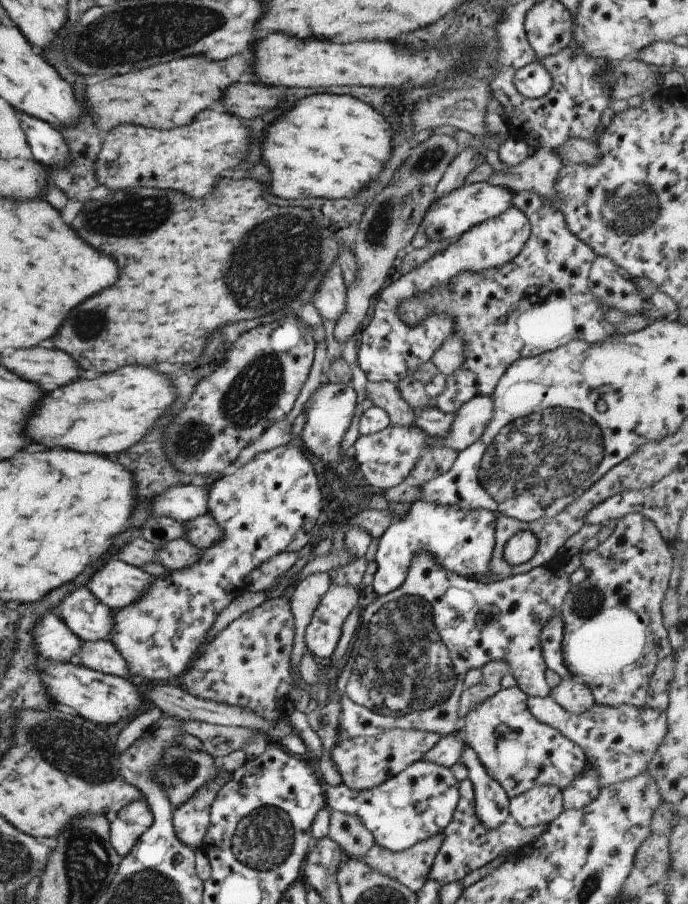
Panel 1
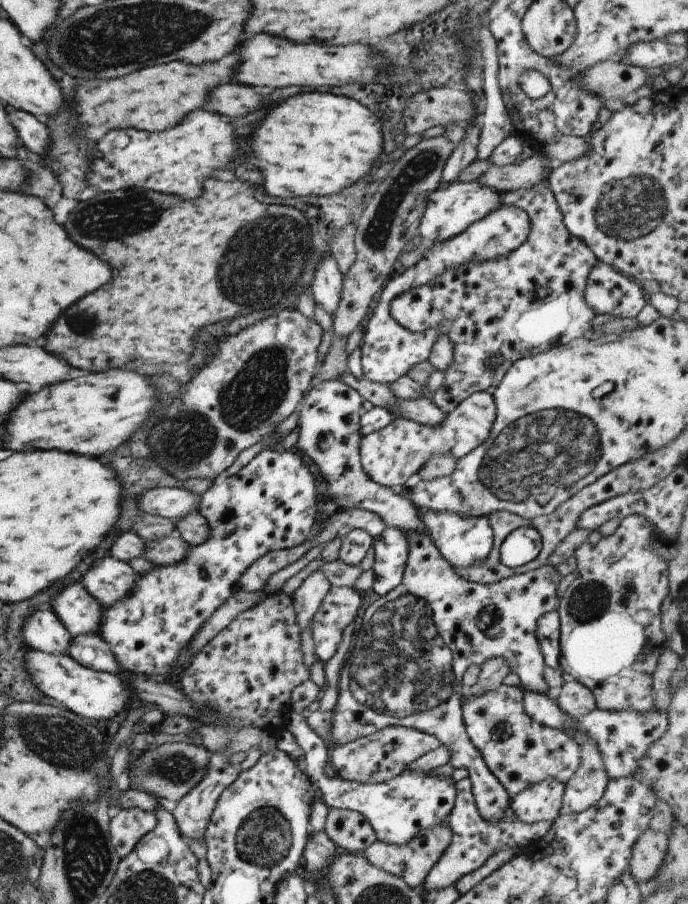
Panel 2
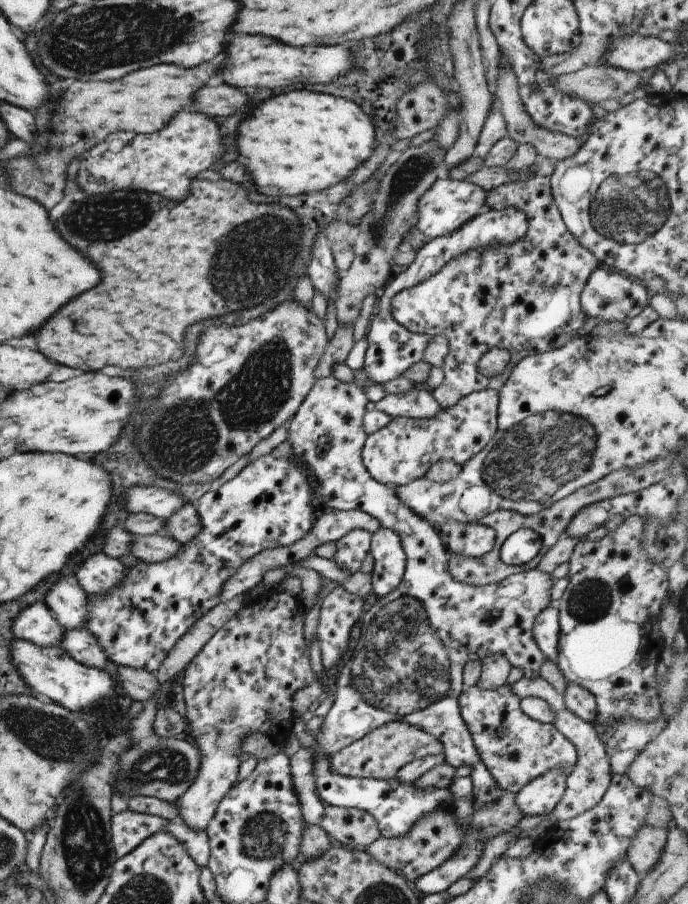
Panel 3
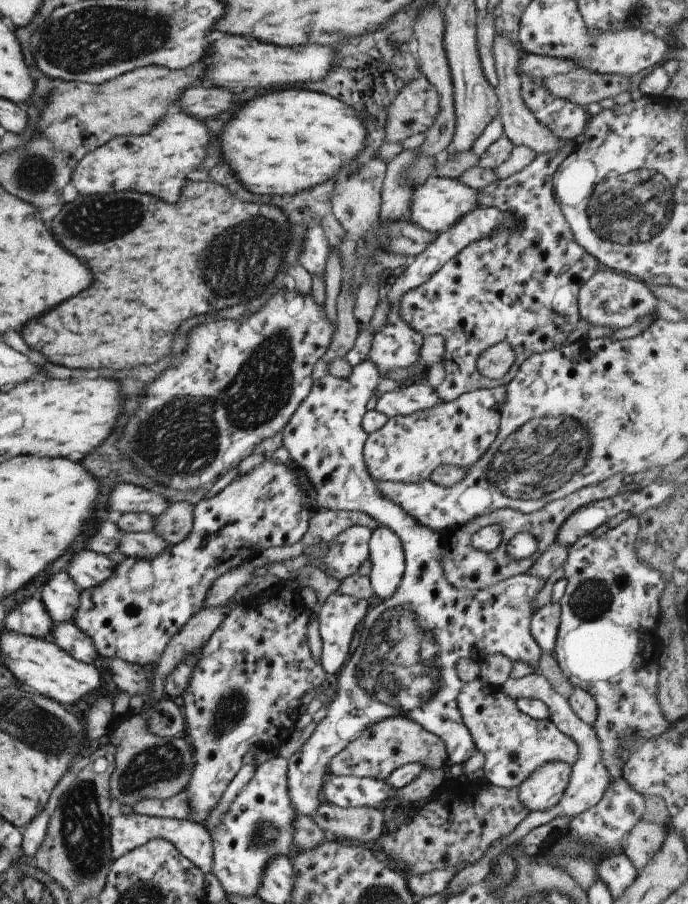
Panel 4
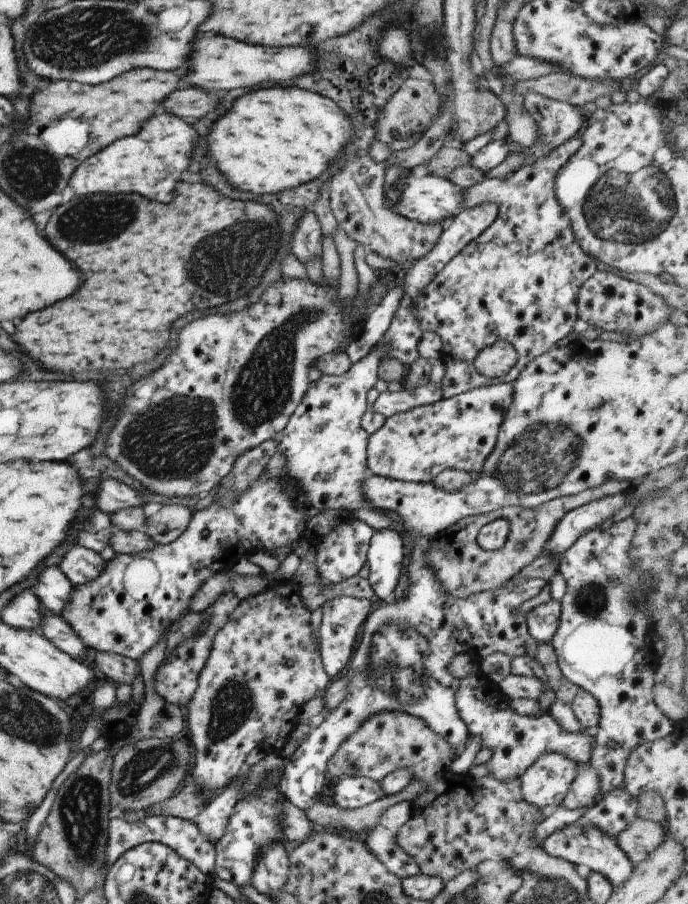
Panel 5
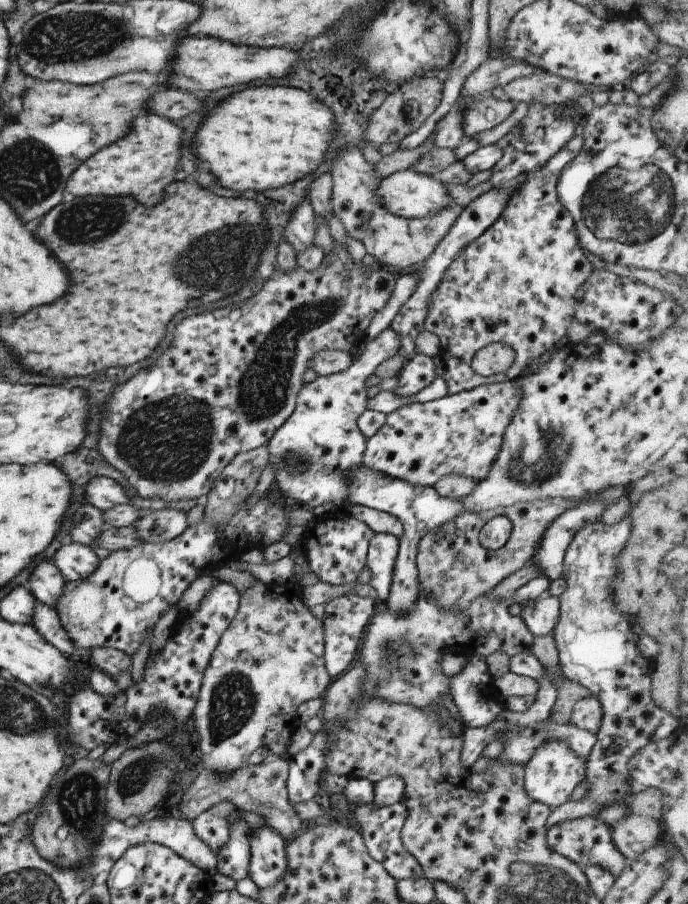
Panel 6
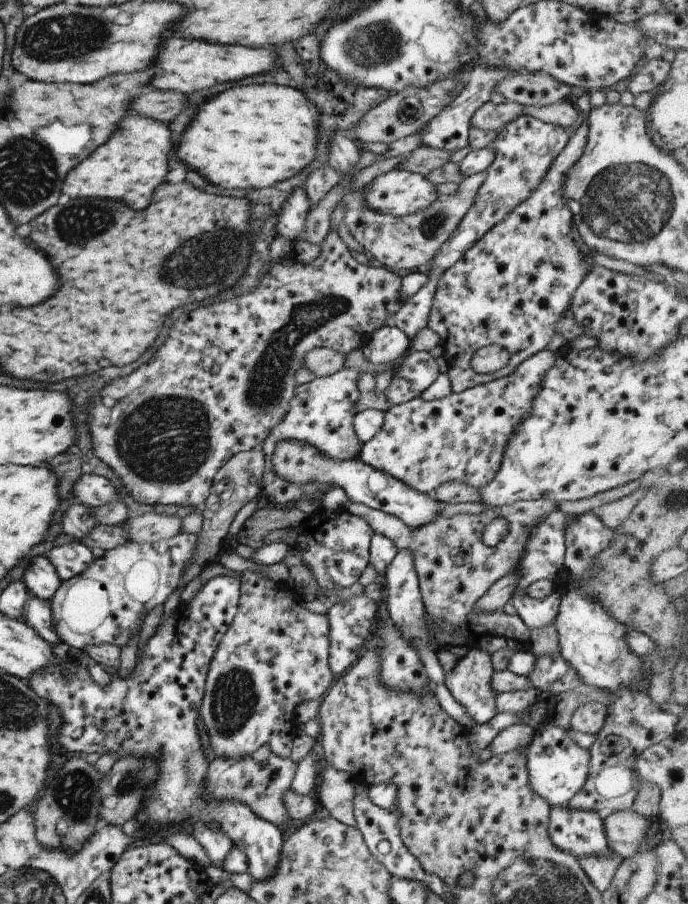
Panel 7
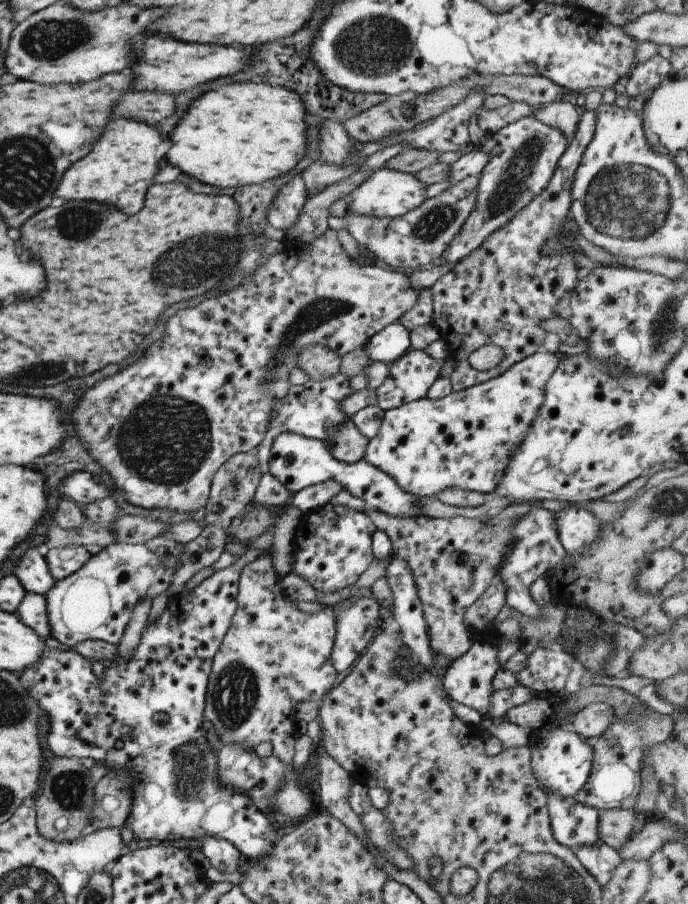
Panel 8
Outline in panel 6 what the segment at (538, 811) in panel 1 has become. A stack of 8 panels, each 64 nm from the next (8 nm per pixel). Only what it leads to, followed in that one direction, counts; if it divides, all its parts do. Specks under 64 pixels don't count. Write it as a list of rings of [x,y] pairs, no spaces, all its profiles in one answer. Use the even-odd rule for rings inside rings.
[[[545,741],[544,745],[532,752],[531,758],[524,764],[524,789],[533,799],[550,808],[570,800],[571,791],[581,783],[586,774],[586,761],[578,757],[561,741]]]

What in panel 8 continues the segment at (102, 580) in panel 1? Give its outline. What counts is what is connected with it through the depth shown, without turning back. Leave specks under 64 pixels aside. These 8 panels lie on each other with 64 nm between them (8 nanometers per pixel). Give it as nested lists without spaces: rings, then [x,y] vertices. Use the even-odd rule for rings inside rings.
[[[67,545],[43,551],[48,573],[51,578],[61,580],[81,568],[90,557],[85,547]]]

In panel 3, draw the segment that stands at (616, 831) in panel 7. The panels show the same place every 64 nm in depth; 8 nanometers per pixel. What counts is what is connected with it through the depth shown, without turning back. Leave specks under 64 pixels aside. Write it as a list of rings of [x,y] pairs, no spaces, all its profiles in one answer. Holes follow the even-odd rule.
[[[643,825],[631,838],[627,848],[627,862],[638,877],[645,876],[657,862],[666,843],[666,833],[664,829]]]

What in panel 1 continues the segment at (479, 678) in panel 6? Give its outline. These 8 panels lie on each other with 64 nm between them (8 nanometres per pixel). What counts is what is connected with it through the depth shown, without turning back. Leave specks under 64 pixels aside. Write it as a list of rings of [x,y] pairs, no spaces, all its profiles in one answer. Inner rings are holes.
[[[516,685],[500,688],[475,708],[469,708],[464,713],[461,728],[479,764],[487,776],[503,788],[508,799],[543,785],[562,791],[581,774],[587,762],[579,746],[531,716],[527,696]]]

